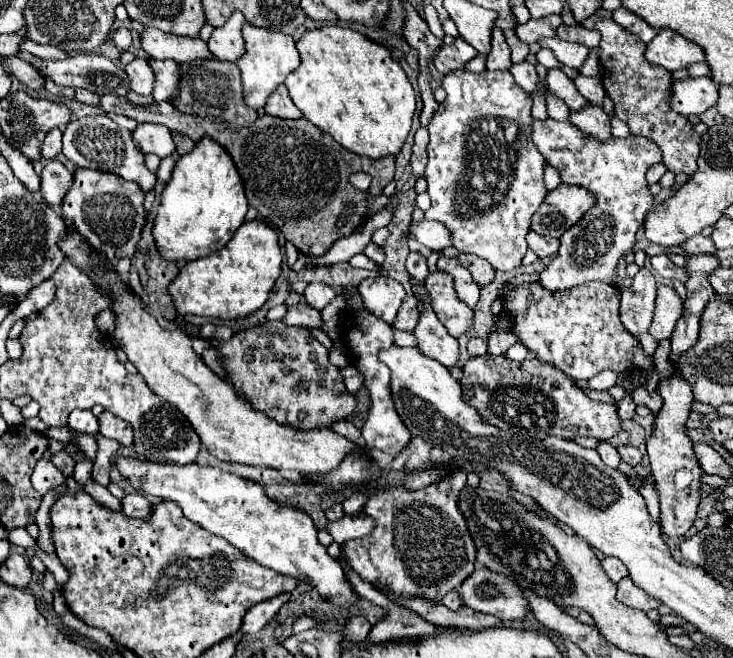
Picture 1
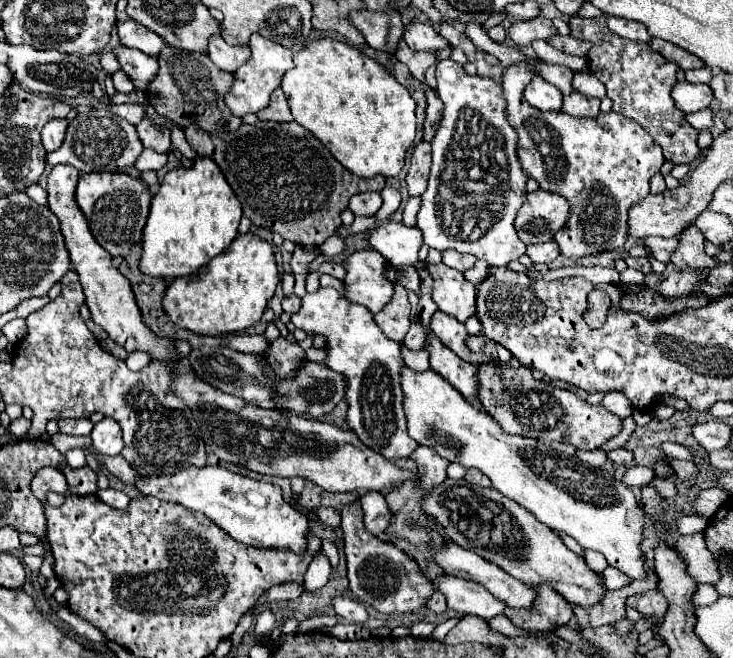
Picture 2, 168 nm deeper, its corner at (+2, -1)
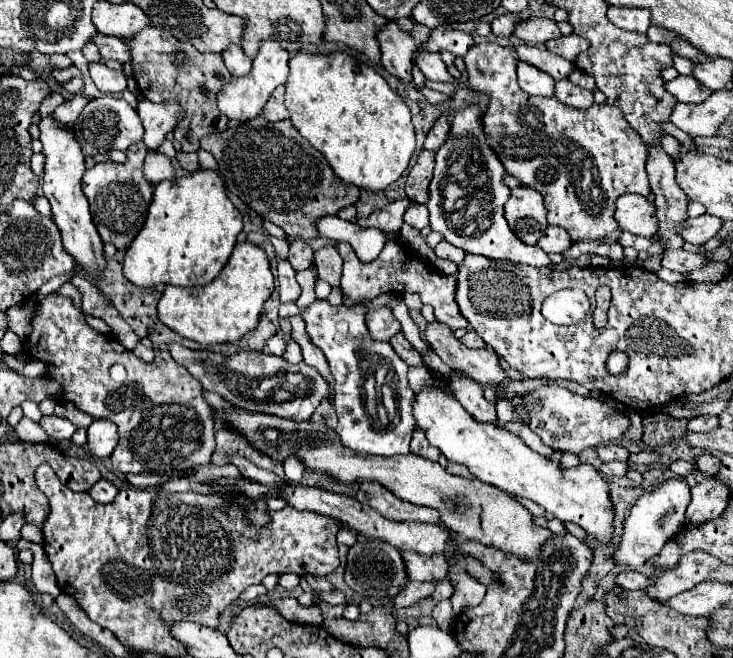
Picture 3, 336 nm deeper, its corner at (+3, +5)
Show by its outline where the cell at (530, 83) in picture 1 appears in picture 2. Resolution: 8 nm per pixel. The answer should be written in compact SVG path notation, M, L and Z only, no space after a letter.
M533 79L527 87L525 87L525 99L541 109L541 111L559 111L561 103L563 103L563 95L561 91L557 91L557 87L553 87L553 93L549 89L549 83L545 79Z

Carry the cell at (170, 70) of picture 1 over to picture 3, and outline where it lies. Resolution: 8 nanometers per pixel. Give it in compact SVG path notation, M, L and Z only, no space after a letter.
M96 33L96 37L92 37L92 41L96 43L102 59L116 59L120 63L130 61L130 51L118 37L108 37L104 33Z

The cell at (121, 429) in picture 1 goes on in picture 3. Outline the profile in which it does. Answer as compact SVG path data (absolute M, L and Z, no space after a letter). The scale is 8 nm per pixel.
M94 421L88 427L88 441L86 441L86 451L96 457L96 459L106 459L112 455L114 447L118 443L118 429L110 421Z

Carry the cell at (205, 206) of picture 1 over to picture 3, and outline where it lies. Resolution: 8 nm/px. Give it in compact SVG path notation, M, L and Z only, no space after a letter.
M200 169L200 171L196 171L196 173L186 175L184 179L162 181L162 183L158 183L156 189L154 189L154 199L152 199L152 205L150 205L150 209L148 209L148 217L146 217L146 221L144 221L144 227L140 229L140 233L136 235L136 239L132 241L132 245L130 245L128 251L126 251L126 257L124 257L124 263L122 263L122 265L124 265L124 277L126 277L132 285L136 285L136 287L156 287L156 285L160 285L160 283L164 283L164 285L182 285L182 287L200 287L200 285L206 285L206 283L214 281L214 279L220 275L222 267L228 263L228 257L230 257L230 253L232 253L232 249L234 249L234 245L236 245L236 235L238 235L240 231L242 231L242 217L238 217L236 207L234 207L232 201L226 197L226 193L224 193L224 183L222 183L222 179L218 177L218 173Z

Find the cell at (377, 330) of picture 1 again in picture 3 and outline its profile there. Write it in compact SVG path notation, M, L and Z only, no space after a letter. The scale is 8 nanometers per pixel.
M314 301L308 309L300 311L295 303L281 303L279 306L279 317L287 318L299 314L306 321L306 331L312 339L314 345L318 345L330 365L330 371L336 379L336 397L334 397L334 409L338 415L338 425L336 433L340 441L348 447L354 449L356 453L366 453L366 455L380 455L380 457L394 457L394 455L408 455L410 453L410 437L414 431L414 417L412 417L412 401L416 399L414 391L408 387L408 365L394 353L390 343L374 341L368 335L366 323L364 323L364 305L356 307L334 307L328 301Z

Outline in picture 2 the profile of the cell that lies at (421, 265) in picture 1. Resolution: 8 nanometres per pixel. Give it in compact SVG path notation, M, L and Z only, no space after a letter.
M415 321L407 333L407 337L403 339L403 343L411 349L421 349L423 347L423 341L425 341L425 333L429 331L429 327L425 327L423 323Z

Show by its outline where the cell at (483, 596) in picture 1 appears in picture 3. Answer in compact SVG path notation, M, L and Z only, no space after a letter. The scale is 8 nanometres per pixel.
M400 551L404 557L404 567L408 569L408 581L444 581L446 579L446 561L442 555L424 557L412 551Z

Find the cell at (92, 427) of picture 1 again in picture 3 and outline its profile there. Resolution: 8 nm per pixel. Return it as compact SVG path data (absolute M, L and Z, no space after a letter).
M56 415L42 417L42 419L40 419L40 425L42 425L42 429L48 433L48 437L54 439L54 441L70 439L72 433L76 431L76 425L74 425L74 423L70 423L68 419L60 419L60 417L56 417Z

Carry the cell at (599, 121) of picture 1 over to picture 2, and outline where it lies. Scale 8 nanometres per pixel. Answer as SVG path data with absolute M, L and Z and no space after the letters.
M571 93L563 97L563 111L573 117L597 117L599 115L599 99L585 97L581 93Z

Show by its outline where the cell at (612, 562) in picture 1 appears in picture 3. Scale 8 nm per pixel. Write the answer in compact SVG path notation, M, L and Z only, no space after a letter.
M628 569L616 577L616 583L624 589L648 589L652 585L652 579L640 571Z

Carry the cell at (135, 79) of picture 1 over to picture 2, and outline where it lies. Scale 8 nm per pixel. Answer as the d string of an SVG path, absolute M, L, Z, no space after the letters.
M117 71L117 73L113 75L113 85L115 85L115 89L117 89L119 93L133 93L133 91L135 91L133 81L131 81L129 75L125 75L123 71Z

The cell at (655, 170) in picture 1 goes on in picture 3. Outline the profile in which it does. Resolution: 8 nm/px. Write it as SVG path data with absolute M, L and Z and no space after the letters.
M648 147L646 173L650 189L654 193L656 217L660 221L660 237L666 249L680 249L684 241L674 229L684 219L688 219L686 215L688 199L684 197L684 191L676 185L674 159L662 147Z

